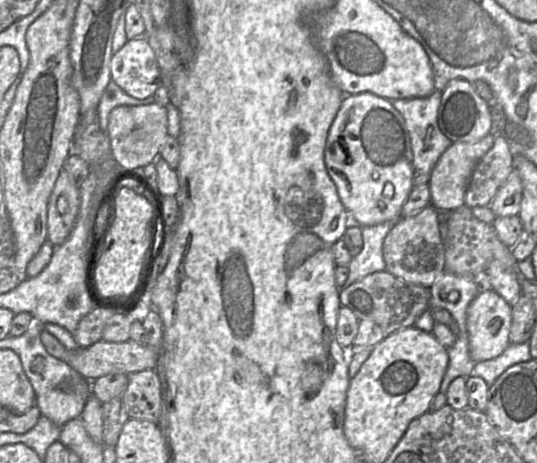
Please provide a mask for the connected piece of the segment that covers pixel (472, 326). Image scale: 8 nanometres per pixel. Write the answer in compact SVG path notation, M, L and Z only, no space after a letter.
M493 289L479 292L466 310L469 354L476 363L500 356L510 344L512 305Z

